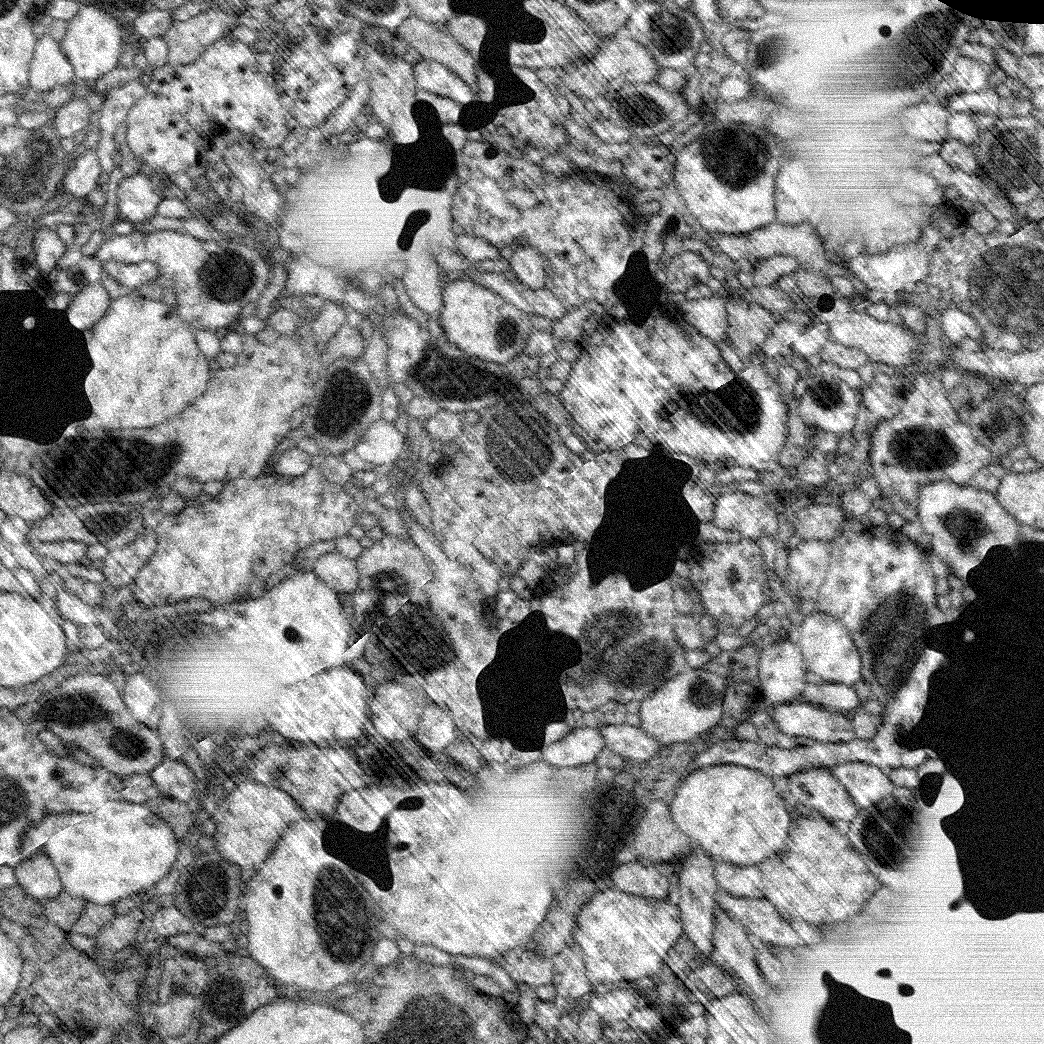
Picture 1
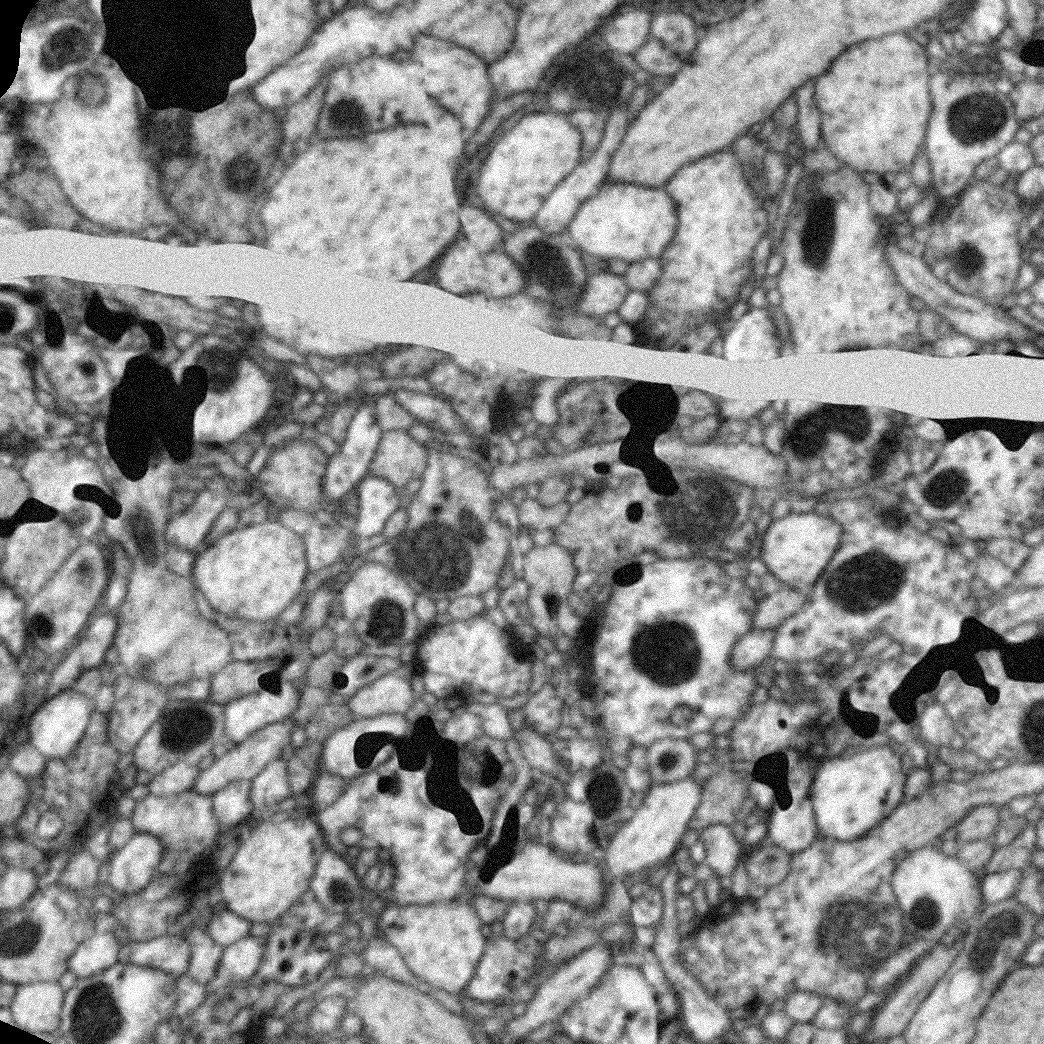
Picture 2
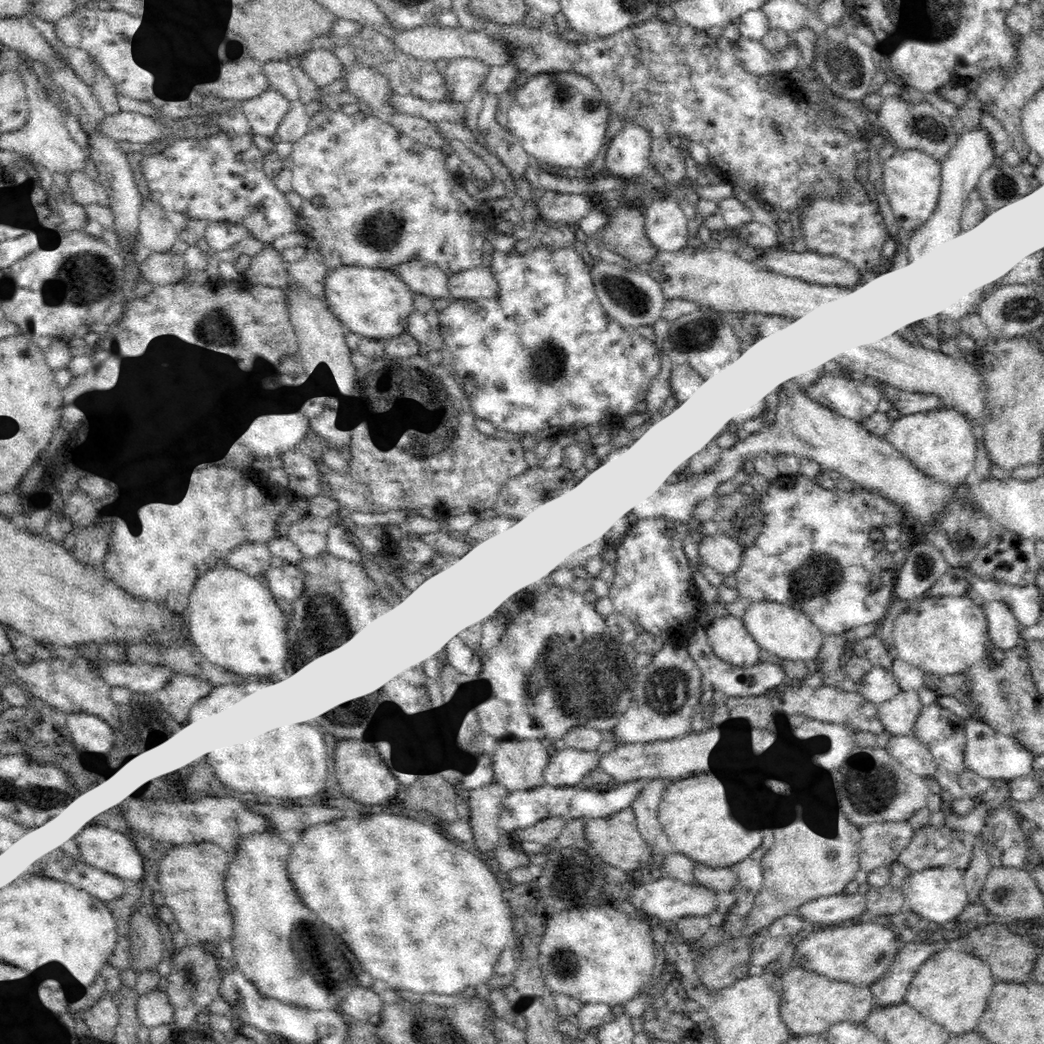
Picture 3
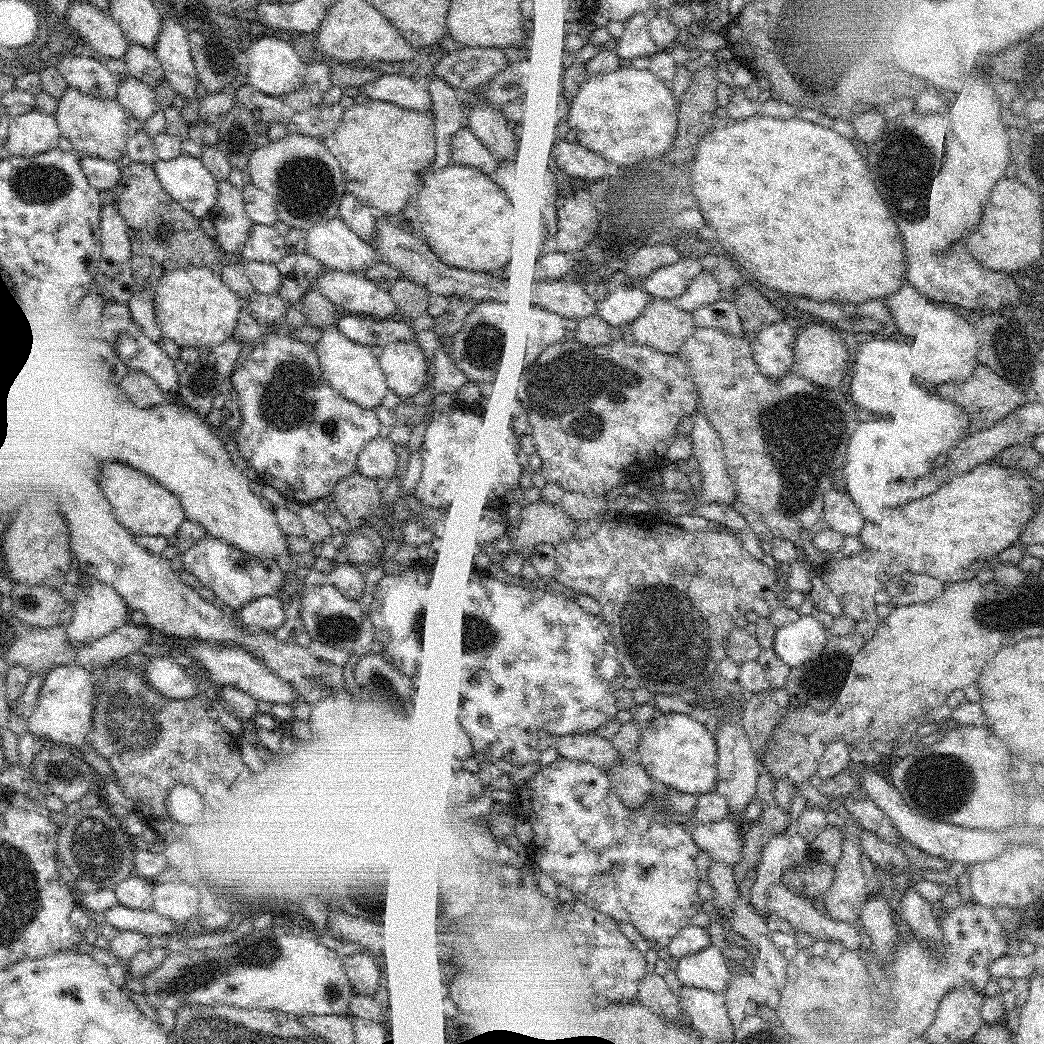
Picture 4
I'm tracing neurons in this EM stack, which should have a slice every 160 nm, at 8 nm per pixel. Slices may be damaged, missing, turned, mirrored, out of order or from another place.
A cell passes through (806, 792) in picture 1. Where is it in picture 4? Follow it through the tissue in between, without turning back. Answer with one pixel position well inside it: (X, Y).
(359, 219)

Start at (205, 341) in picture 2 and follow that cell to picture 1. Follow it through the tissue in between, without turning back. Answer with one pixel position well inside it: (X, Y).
(622, 937)

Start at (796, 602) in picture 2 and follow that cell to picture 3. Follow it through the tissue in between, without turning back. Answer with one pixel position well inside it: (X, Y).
(423, 277)

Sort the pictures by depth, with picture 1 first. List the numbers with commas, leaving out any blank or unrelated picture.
1, 4, 3, 2

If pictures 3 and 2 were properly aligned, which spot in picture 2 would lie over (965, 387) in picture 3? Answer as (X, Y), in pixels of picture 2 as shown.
(474, 1017)

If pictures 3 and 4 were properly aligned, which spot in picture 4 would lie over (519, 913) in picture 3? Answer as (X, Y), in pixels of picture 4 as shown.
(703, 180)

